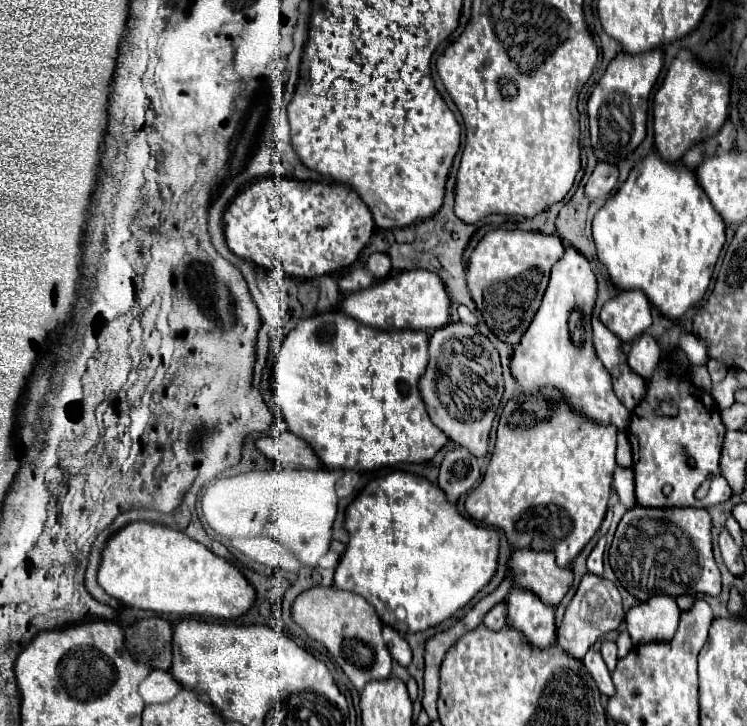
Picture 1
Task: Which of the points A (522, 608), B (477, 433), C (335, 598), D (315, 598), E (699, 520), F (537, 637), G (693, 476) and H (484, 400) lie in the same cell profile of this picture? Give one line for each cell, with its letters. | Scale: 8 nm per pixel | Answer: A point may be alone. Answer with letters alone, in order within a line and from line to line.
A F
B H
C D
E
G

